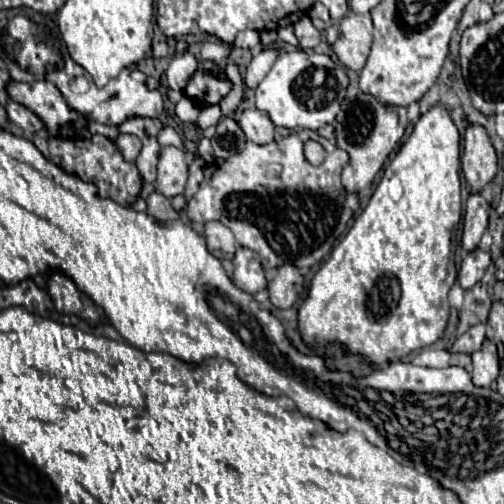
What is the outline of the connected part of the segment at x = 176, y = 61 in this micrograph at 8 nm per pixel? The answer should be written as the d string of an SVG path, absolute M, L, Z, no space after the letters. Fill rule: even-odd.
M186 51L182 55L176 55L170 61L168 69L166 69L166 77L168 77L170 89L182 91L186 87L186 81L194 75L196 65L198 65L198 61L196 61L196 57L190 51Z

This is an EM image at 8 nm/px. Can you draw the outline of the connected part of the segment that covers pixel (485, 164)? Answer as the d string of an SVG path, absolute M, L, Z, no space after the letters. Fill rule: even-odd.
M468 127L464 137L462 173L472 193L482 193L484 187L494 179L498 169L496 151L484 131L484 127Z

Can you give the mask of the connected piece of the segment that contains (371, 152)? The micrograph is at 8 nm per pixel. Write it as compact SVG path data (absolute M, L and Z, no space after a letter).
M358 93L354 101L342 103L342 113L336 117L336 143L348 153L348 165L342 169L342 185L348 193L358 193L368 187L382 169L388 155L394 151L408 125L404 107L384 107L366 93Z

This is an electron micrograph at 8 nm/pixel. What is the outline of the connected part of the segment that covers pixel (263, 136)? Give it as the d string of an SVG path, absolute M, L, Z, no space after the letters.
M248 109L242 113L238 123L248 141L252 141L256 145L266 145L266 143L274 141L274 123L270 121L270 117L266 113L262 113L258 109Z

